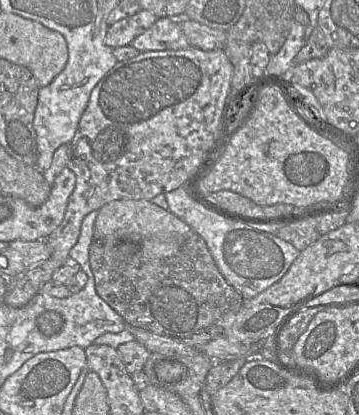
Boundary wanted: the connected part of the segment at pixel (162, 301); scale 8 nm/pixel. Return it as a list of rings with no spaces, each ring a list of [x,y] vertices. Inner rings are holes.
[[[195,232],[169,257],[144,257],[136,242],[93,240],[89,248],[89,262],[98,296],[125,320],[128,327],[169,337],[192,347],[203,346],[223,335],[227,322],[232,321],[244,303],[241,294],[219,272],[205,240]]]

